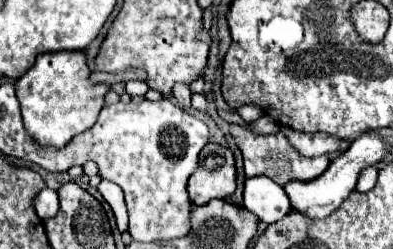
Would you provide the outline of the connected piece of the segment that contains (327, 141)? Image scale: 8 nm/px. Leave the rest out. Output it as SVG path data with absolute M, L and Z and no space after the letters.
M283 128L289 142L303 154L303 156L321 156L329 152L345 152L349 148L349 140L337 140L337 136L325 136L325 134L297 134L291 128Z

